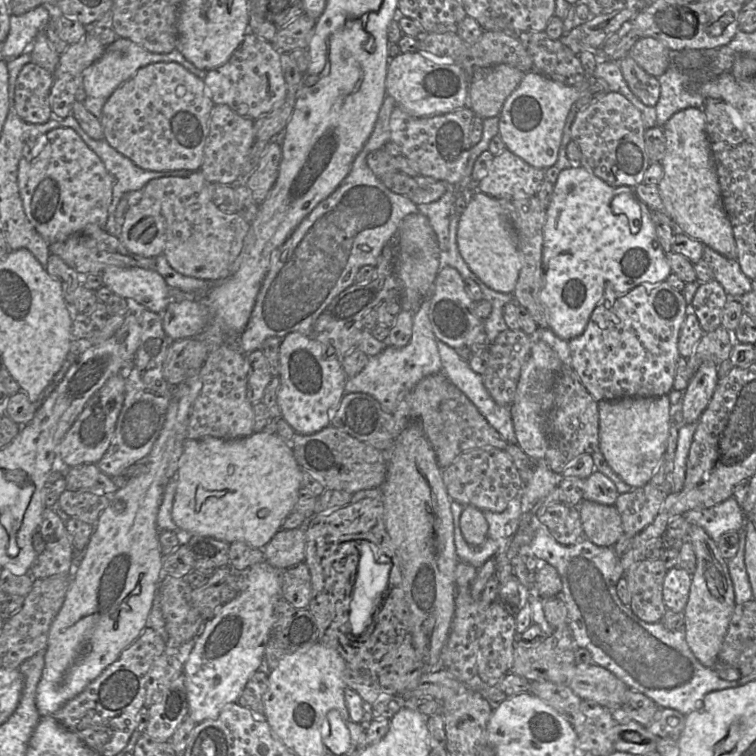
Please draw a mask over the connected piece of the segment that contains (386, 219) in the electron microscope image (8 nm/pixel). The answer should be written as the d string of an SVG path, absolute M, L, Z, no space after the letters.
M385 96L374 129L355 157L351 169L340 185L327 198L322 200L297 226L288 239L270 257L269 269L257 294L250 319L239 333L242 351L249 354L262 349L268 337L283 339L291 332L310 335L319 315L331 301L347 287L355 283L355 276L364 265L376 266L384 246L396 237L399 225L405 216L420 212L418 205L407 196L390 191L373 173L366 162L367 155L380 150L390 142L390 115L396 107L396 101Z

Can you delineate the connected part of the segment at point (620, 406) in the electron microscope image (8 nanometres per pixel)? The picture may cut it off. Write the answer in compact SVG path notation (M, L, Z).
M668 395L598 401L599 449L614 473L633 488L649 483L666 451L670 407Z

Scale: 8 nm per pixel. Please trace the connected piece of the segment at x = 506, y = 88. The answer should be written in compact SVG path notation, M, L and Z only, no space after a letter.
M507 64L476 69L469 81L468 107L482 119L499 117L505 100L525 74Z

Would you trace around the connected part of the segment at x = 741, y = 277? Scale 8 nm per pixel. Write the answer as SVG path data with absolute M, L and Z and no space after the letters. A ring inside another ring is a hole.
M704 245L702 258L711 267L714 279L721 284L729 298L738 299L752 290L753 281L742 272L736 259L729 259Z

